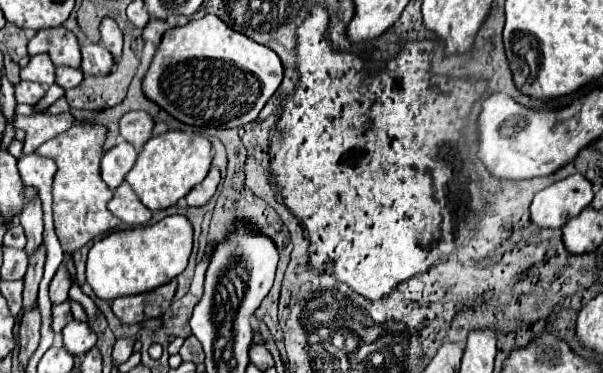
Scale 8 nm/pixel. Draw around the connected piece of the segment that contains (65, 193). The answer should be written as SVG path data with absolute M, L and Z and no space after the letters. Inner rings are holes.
M75 121L67 131L43 143L35 153L39 157L53 159L57 173L53 177L53 219L57 237L67 255L77 253L93 237L103 231L115 229L121 221L107 209L113 193L99 175L99 161L103 155L103 143L107 139L107 127L93 121Z

